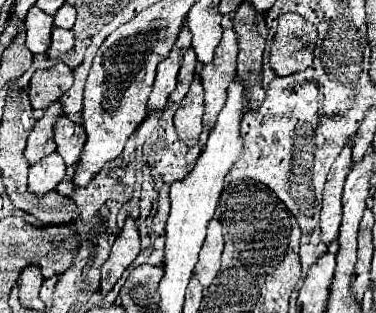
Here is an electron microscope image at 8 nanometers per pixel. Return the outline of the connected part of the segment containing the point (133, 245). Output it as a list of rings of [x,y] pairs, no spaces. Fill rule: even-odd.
[[[127,216],[113,248],[111,248],[111,256],[107,258],[107,262],[101,268],[101,292],[107,294],[115,282],[121,278],[123,270],[137,258],[139,254],[139,230],[137,224],[131,216]]]

